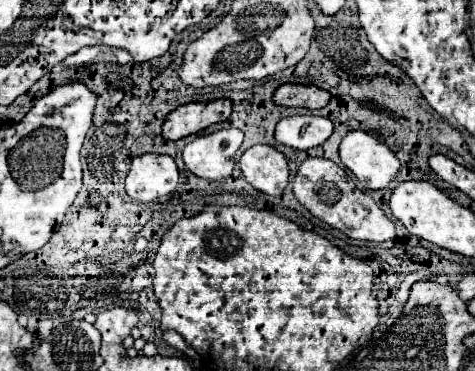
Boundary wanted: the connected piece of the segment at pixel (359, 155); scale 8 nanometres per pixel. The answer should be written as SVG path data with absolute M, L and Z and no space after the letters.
M362 129L344 135L340 143L340 159L356 175L362 189L388 187L400 169L394 151Z

